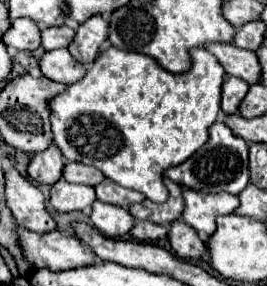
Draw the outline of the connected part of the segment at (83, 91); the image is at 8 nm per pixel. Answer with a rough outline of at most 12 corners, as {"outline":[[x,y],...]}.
{"outline":[[101,50],[51,100],[69,162],[163,204],[209,140],[225,68]]}

